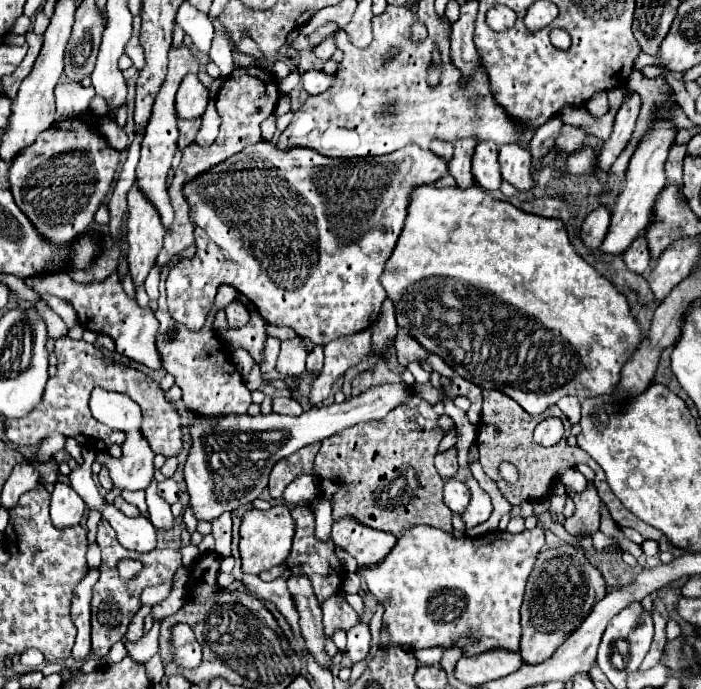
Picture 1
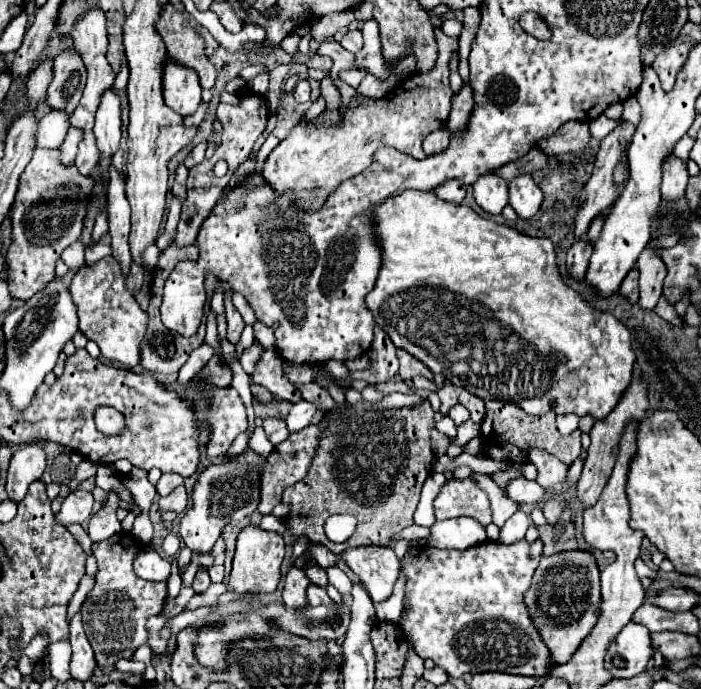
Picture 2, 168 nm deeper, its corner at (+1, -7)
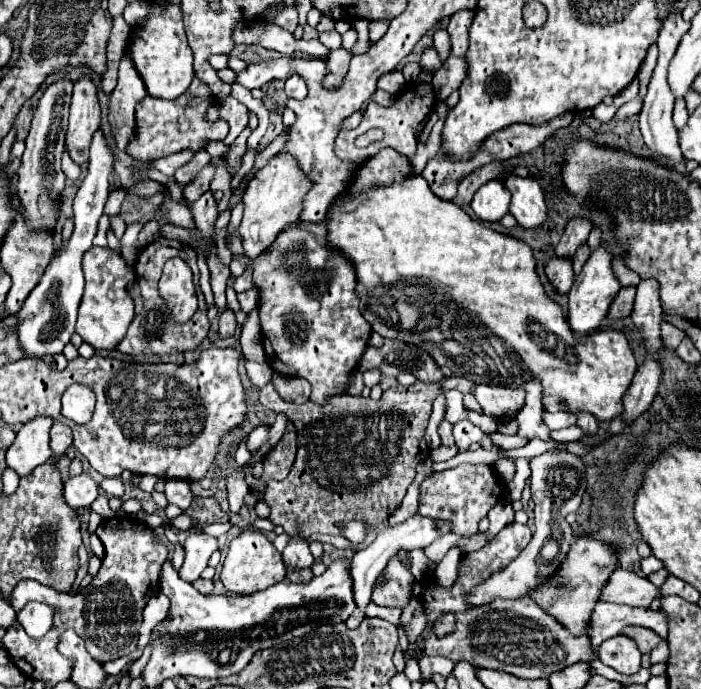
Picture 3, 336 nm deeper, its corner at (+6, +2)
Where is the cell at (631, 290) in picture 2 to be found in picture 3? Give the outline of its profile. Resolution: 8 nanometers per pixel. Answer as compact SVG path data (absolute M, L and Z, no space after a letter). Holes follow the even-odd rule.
M623 286L609 308L609 318L629 316L633 310L633 300L635 300L635 286Z

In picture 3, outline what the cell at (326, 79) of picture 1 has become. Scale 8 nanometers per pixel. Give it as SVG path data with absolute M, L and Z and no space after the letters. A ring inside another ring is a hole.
M291 74L287 80L285 80L285 94L289 98L299 98L303 100L307 96L307 86L305 86L305 80L299 76L299 74Z

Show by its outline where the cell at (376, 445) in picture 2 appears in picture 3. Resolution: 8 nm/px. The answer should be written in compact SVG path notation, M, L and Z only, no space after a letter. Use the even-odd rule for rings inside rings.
M415 382L411 386L397 386L391 390L385 390L381 400L371 400L363 396L351 396L351 394L337 394L327 398L327 404L315 404L307 400L305 404L293 404L283 400L273 384L267 384L261 388L259 400L265 408L275 412L285 412L291 422L297 426L297 460L291 468L291 474L287 480L271 482L267 484L263 500L271 506L269 520L273 524L281 524L283 530L289 536L311 536L315 532L341 536L343 528L337 528L339 524L357 520L365 526L367 532L371 532L375 526L385 522L401 504L407 486L415 478L417 464L429 454L425 446L425 428L427 420L431 416L431 404L435 396L441 392L441 386L437 382Z

